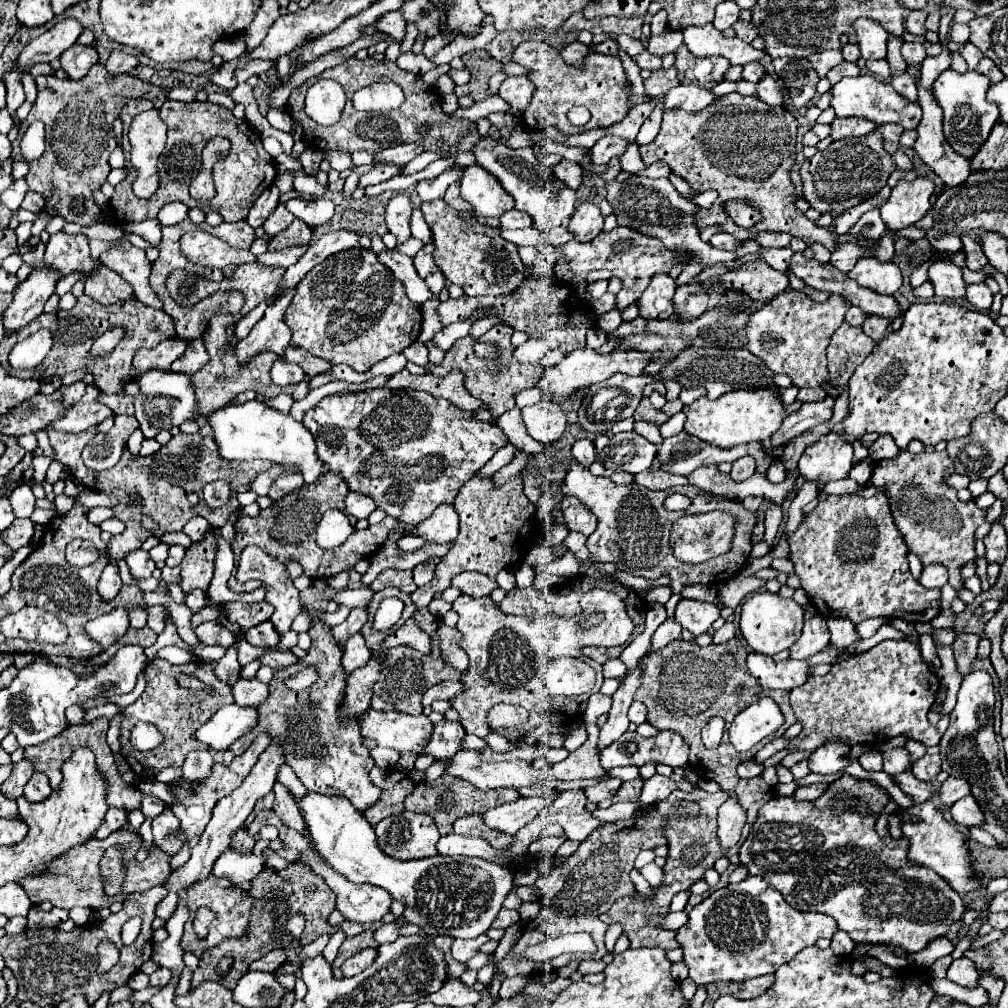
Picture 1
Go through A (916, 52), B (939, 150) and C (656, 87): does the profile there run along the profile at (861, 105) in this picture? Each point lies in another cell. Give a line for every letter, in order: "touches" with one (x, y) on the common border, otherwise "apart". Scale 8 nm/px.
A: apart
B: touches (921, 114)
C: apart

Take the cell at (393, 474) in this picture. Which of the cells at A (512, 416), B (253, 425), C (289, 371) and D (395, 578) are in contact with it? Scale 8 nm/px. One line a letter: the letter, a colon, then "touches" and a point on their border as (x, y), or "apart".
A: touches (503, 432)
B: touches (314, 444)
C: apart
D: apart

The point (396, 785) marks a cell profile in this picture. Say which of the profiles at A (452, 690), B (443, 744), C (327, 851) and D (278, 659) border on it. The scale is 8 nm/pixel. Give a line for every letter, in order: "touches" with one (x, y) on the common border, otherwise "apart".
A: apart
B: apart
C: touches (367, 820)
D: apart

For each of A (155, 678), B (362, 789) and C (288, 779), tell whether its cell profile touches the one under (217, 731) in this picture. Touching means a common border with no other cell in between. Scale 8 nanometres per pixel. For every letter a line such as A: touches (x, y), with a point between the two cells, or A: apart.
A: touches (207, 721)
B: touches (248, 732)
C: apart

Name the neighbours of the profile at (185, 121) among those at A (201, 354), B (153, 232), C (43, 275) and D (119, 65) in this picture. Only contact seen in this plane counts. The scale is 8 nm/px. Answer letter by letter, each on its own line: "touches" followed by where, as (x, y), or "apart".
A: apart
B: touches (139, 221)
C: apart
D: apart

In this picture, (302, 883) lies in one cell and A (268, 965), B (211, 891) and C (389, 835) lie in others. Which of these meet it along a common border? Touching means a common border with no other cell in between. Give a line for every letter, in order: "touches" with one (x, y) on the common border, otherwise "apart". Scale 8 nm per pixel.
A: touches (263, 955)
B: touches (235, 937)
C: apart

